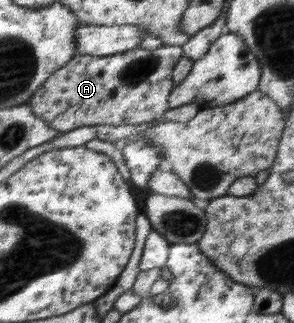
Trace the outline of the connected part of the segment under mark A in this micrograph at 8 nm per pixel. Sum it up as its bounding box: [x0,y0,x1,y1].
[28,35,182,132]

